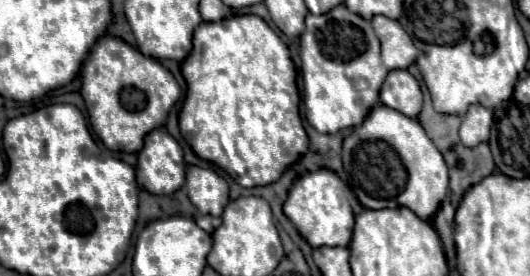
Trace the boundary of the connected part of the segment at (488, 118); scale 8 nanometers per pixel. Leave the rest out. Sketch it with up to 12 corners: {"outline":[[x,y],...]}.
{"outline":[[471,105],[459,127],[465,147],[489,139],[493,113]]}

